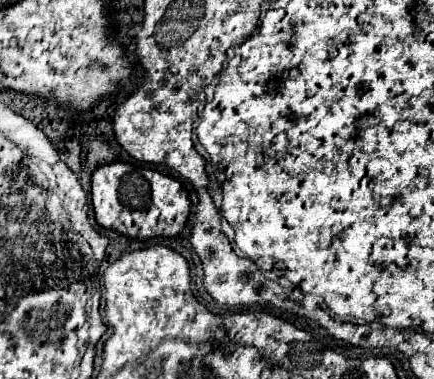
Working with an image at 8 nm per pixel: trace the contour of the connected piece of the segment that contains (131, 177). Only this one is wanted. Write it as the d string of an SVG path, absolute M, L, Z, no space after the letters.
M113 161L97 167L91 175L91 201L95 207L95 219L101 227L115 229L127 237L151 239L151 237L175 237L189 217L189 195L179 181L153 169L139 169L131 163Z

